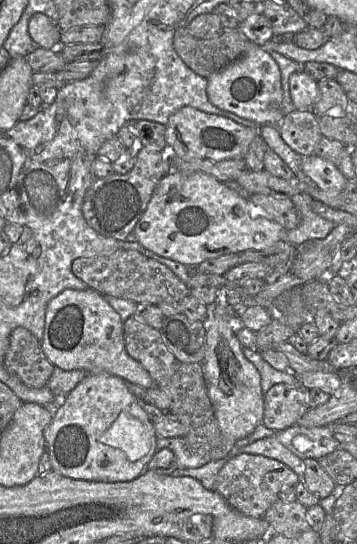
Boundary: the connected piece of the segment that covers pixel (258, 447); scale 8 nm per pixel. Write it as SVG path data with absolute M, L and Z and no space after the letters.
M275 436L254 441L240 448L241 453L262 455L278 460L300 475L300 482L305 483L305 465L302 459L282 445Z

